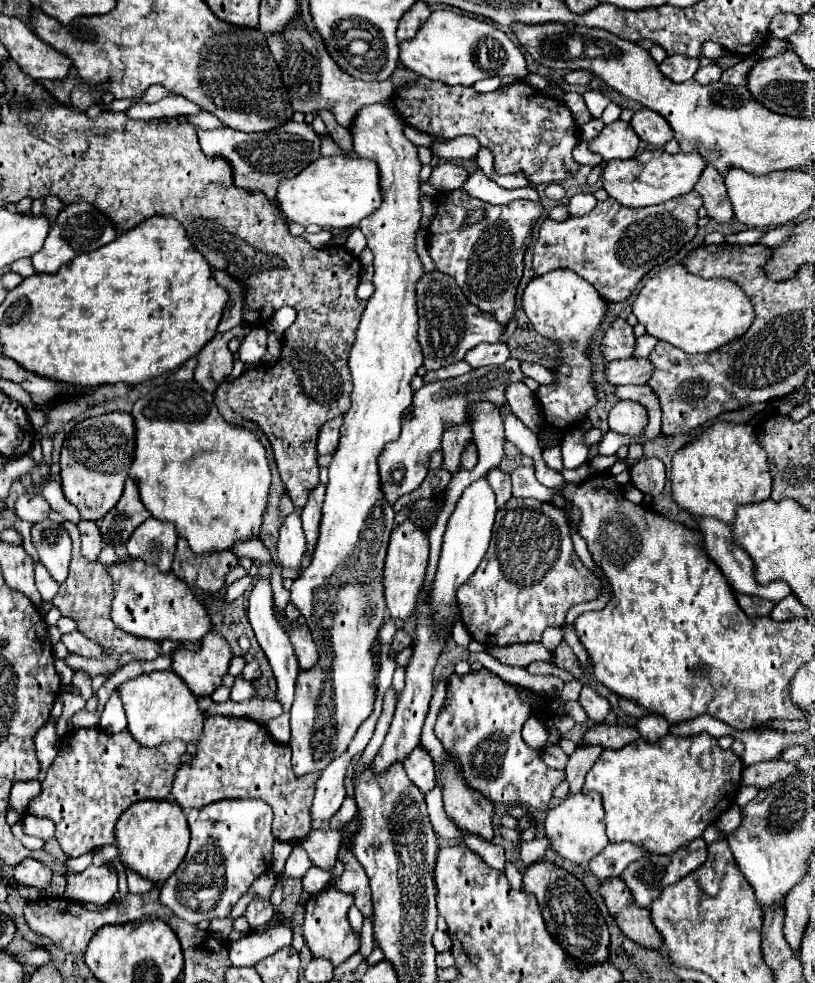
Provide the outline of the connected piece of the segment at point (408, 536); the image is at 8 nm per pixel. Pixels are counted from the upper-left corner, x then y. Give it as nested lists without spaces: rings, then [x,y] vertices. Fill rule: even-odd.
[[[406,520],[400,526],[396,526],[390,536],[388,556],[384,566],[384,596],[386,596],[386,606],[392,618],[406,620],[414,612],[418,594],[424,584],[426,566],[428,566],[428,536],[426,532],[416,528],[410,520]]]

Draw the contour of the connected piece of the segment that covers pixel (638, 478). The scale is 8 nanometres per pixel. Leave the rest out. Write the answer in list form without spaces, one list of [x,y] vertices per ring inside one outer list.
[[[658,458],[638,460],[636,464],[630,466],[630,472],[632,472],[632,484],[640,492],[656,496],[664,490],[666,472],[664,472],[664,464]]]

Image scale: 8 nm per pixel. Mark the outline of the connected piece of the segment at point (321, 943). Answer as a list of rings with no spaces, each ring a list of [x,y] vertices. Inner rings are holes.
[[[324,888],[322,892],[314,894],[306,904],[306,918],[304,918],[304,940],[312,952],[314,958],[322,956],[328,958],[334,966],[340,966],[344,960],[348,960],[360,946],[360,938],[352,932],[348,924],[348,910],[352,906],[352,896],[346,892],[338,892],[334,888]]]

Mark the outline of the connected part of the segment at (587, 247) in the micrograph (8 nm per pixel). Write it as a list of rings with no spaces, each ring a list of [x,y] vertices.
[[[696,190],[670,198],[656,206],[626,208],[618,200],[608,198],[580,218],[556,222],[546,218],[540,226],[540,236],[534,244],[534,272],[538,276],[568,268],[588,280],[606,302],[622,302],[630,298],[638,282],[654,268],[668,262],[680,252],[698,232],[698,210],[702,196]]]

